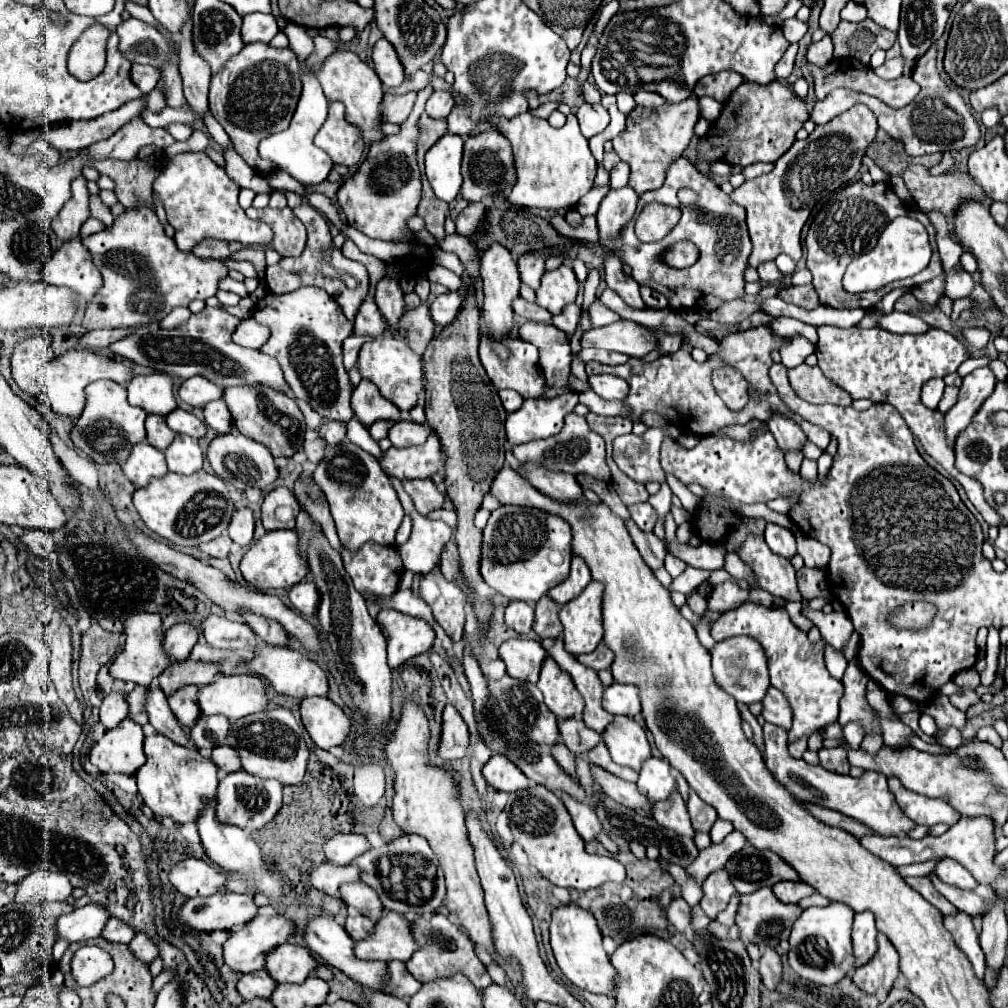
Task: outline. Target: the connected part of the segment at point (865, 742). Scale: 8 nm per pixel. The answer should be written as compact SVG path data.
M866 734L864 736L860 747L866 752L878 752L880 750L880 746L882 746L882 738L880 738L880 734Z

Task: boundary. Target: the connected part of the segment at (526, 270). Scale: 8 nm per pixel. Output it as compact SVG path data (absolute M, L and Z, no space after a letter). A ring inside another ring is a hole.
M526 254L518 258L520 280L528 284L532 290L540 288L540 278L544 274L544 256L542 254Z

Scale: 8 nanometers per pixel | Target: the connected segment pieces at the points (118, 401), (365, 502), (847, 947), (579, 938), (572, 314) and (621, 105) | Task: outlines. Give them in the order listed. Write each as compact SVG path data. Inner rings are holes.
M110 380L92 382L90 386L86 386L86 406L72 430L72 442L98 464L106 464L106 462L122 464L128 458L130 448L146 438L144 420L146 420L146 412L142 408L128 404L126 386ZM104 426L110 426L110 428L104 428Z
M342 442L326 450L324 460L314 470L314 480L330 504L330 514L336 522L336 530L344 548L352 552L366 542L394 544L404 510L390 484L390 478L382 472L374 456L352 442Z
M830 902L828 906L814 906L806 908L792 926L790 936L790 952L788 962L792 970L810 982L816 984L836 984L852 970L852 944L850 944L850 930L852 930L852 916L854 912L842 902Z
M574 902L560 904L558 908L554 908L552 922L550 922L550 944L552 944L558 968L572 984L576 984L582 990L594 992L594 994L612 996L616 972L610 964L610 958L606 956L602 948L602 934L590 910L584 910L582 906Z
M570 304L562 310L562 314L554 316L552 318L552 324L562 330L566 336L572 336L576 332L576 326L578 326L578 320L580 320L580 306L576 304Z
M620 92L620 94L616 94L616 98L618 98L618 110L622 114L630 114L636 108L636 102L630 92Z

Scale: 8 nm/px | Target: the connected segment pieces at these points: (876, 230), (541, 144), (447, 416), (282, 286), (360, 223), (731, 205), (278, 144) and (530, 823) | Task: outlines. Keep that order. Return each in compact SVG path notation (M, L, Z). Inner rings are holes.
M854 182L836 192L836 196L814 216L806 236L806 264L814 276L812 286L820 298L820 304L830 308L856 308L856 296L846 294L840 282L846 266L854 256L876 244L882 228L886 228L890 220L904 214L908 214L906 206L886 182L878 182L872 188L862 182Z
M530 112L518 114L512 120L492 118L490 120L512 144L514 164L518 180L512 186L510 202L526 208L574 208L578 200L594 186L596 178L596 160L588 148L588 140L582 136L578 118L568 116L568 122L562 128L552 128L548 120L536 118Z
M462 278L462 286L458 288L458 294L462 296L462 308L460 314L454 318L452 324L444 326L438 334L434 336L432 342L424 350L424 376L426 376L426 420L440 438L442 450L446 452L446 464L444 464L444 482L446 482L446 496L452 500L454 510L458 514L458 526L454 530L454 542L458 546L460 554L460 572L466 584L466 596L468 604L472 606L474 618L478 620L478 640L488 632L494 604L490 598L482 598L476 592L476 584L482 582L482 576L478 572L478 564L482 560L482 530L474 526L474 516L482 506L484 494L490 490L492 478L498 474L498 470L504 466L504 442L506 442L506 432L504 432L504 422L506 422L506 410L498 398L498 390L486 376L482 362L478 358L478 344L480 344L480 310L476 304L476 288L470 278Z
M302 202L298 208L294 208L294 214L300 218L300 222L308 230L308 242L304 252L298 258L282 258L278 264L266 268L266 286L272 292L292 292L300 286L318 286L326 290L344 310L344 316L354 322L354 316L358 314L358 308L362 306L362 300L366 298L370 290L368 272L360 262L352 262L344 258L338 250L332 248L332 236L326 218L316 212L310 204Z
M426 86L418 92L414 110L404 124L400 124L400 132L394 136L386 136L378 142L370 144L366 162L360 164L358 172L352 178L346 178L336 192L336 204L344 212L346 222L366 234L368 238L378 238L386 242L402 242L416 244L410 236L408 220L416 216L416 208L422 200L422 180L420 168L416 162L416 142L418 142L418 118L424 112L426 98L432 94L432 88Z
M680 156L676 158L666 172L666 182L658 190L650 190L640 194L638 200L638 212L640 208L650 202L650 200L660 200L662 204L672 204L682 210L682 218L676 224L676 228L662 240L662 242L652 242L652 244L640 244L634 236L634 218L626 228L622 228L622 236L614 236L614 240L606 240L608 248L614 248L618 252L620 260L632 268L632 278L640 286L650 286L664 294L670 302L670 306L676 308L692 308L698 304L698 300L706 294L714 294L722 298L724 302L742 298L744 294L744 278L742 272L746 268L752 244L746 228L746 212L742 206L738 206L734 200L730 200L728 194L724 194L714 180L704 176L688 158ZM680 188L692 188L698 194L698 200L690 206L684 206L678 202L678 190ZM678 240L690 240L698 246L700 258L694 266L682 268L682 270L670 270L664 262L658 260L658 254L666 250L672 242Z
M304 72L302 74L302 96L300 96L298 108L292 116L292 122L290 122L288 130L264 138L260 142L260 156L272 160L278 170L288 172L304 188L318 186L320 182L324 182L328 178L328 174L332 170L330 156L324 150L320 150L318 146L314 146L314 142L312 142L316 132L324 124L326 116L328 116L328 98L324 96L324 92L320 88L320 82L316 80L316 72Z
M534 786L510 794L506 804L506 814L510 818L510 830L514 840L528 854L530 864L538 868L538 872L544 878L548 878L552 884L562 888L588 890L610 880L622 882L626 878L624 866L618 860L586 854L584 840L578 836L562 800L544 786Z

